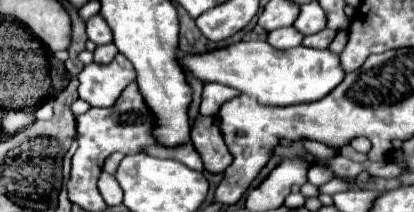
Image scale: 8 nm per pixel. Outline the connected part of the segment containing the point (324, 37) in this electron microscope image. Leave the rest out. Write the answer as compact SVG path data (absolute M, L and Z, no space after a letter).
M325 28L325 30L317 32L317 34L305 36L305 38L303 38L303 46L309 46L309 48L319 48L319 50L323 50L323 48L327 48L327 46L331 44L333 36L335 36L335 30L329 30L329 28Z

